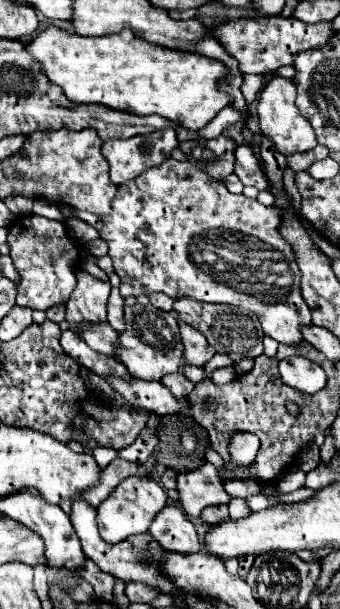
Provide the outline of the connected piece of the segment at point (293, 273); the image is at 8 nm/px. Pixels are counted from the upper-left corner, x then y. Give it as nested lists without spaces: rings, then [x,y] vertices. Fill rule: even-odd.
[[[167,158],[163,160],[163,164],[155,166],[155,168],[149,168],[147,172],[143,172],[141,176],[137,176],[135,180],[127,180],[125,184],[119,184],[117,188],[117,194],[115,198],[111,200],[111,212],[101,216],[101,224],[103,228],[99,230],[99,236],[109,242],[109,256],[113,260],[113,266],[115,266],[115,272],[119,274],[121,278],[121,296],[127,298],[127,296],[149,296],[153,292],[163,292],[167,296],[171,296],[173,300],[175,298],[183,298],[183,296],[189,296],[189,298],[195,298],[199,302],[219,302],[219,304],[231,304],[231,306],[239,306],[243,310],[251,310],[255,312],[257,320],[261,322],[263,326],[263,332],[271,338],[275,338],[277,342],[281,344],[289,344],[289,346],[295,346],[295,344],[301,344],[303,342],[303,336],[301,336],[301,328],[303,326],[311,326],[311,308],[307,306],[307,302],[303,300],[301,292],[299,292],[299,282],[301,282],[301,272],[295,264],[295,254],[293,254],[293,248],[291,244],[287,244],[287,240],[281,236],[279,228],[281,228],[281,214],[279,214],[279,208],[277,206],[263,206],[261,202],[257,200],[251,200],[247,196],[237,196],[237,194],[231,194],[225,184],[221,180],[215,180],[211,176],[207,176],[207,172],[195,168],[195,164],[191,162],[177,162],[173,158]]]

